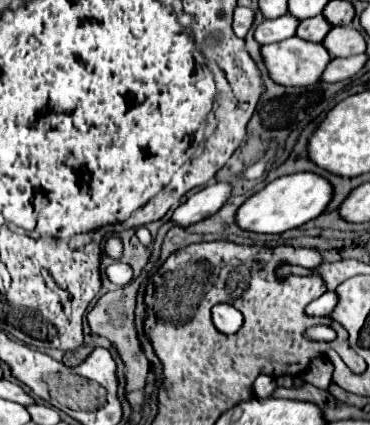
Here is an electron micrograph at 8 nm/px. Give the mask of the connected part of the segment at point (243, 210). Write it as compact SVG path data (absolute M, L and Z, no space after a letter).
M297 172L297 174L281 176L269 182L261 192L251 196L237 210L237 224L253 232L281 234L285 230L299 228L305 222L321 216L331 200L333 200L333 184L315 172Z

